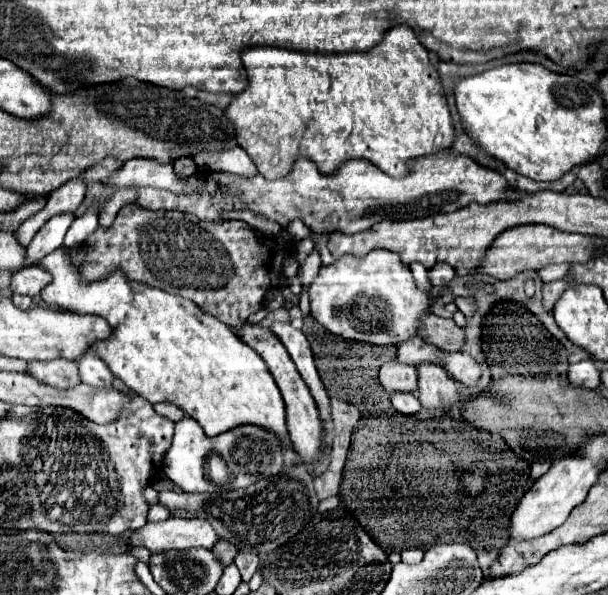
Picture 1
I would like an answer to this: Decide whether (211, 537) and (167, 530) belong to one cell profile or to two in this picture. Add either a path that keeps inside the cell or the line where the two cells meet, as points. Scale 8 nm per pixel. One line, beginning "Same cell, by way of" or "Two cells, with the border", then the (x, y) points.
Same cell, by way of (198, 534)

